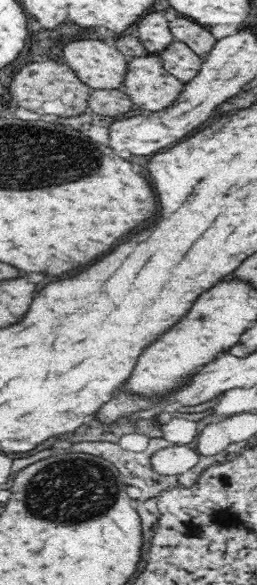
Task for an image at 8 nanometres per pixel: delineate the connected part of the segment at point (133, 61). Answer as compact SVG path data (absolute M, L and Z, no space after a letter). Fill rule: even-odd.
M148 53L145 56L136 56L128 60L123 89L130 96L134 108L145 109L146 113L148 113L160 111L171 106L176 101L176 98L183 90L185 82L168 73L158 54Z

